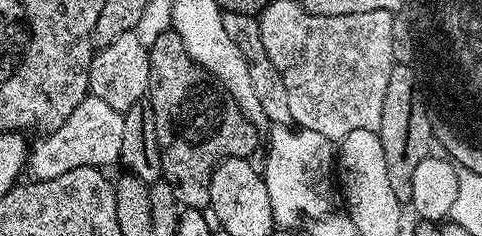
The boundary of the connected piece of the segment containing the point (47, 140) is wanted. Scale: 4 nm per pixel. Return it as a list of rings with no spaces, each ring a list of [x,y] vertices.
[[[88,96],[52,133],[40,136],[39,142],[29,149],[29,173],[37,181],[57,179],[57,175],[65,175],[65,171],[73,171],[73,167],[108,167],[119,161],[121,151],[123,114],[113,111],[109,103],[101,103],[101,99]]]

